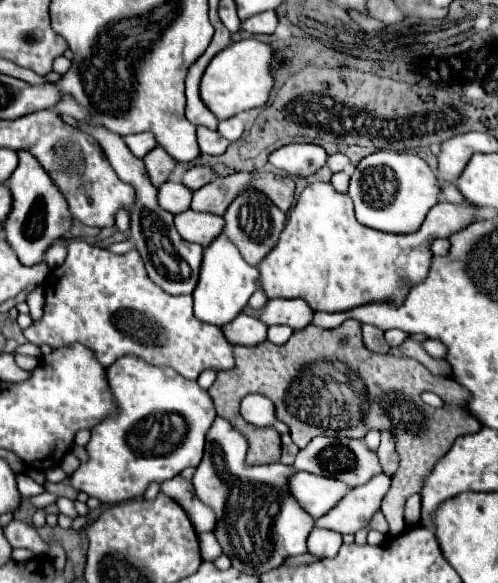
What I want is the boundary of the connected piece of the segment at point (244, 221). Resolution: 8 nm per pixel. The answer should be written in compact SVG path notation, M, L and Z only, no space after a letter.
M245 191L239 197L235 197L235 201L229 205L223 217L225 217L223 233L231 243L237 245L243 259L255 267L271 253L285 227L285 213L277 209L277 205L273 205L273 201L269 201L269 197L265 197L265 193L261 191Z

